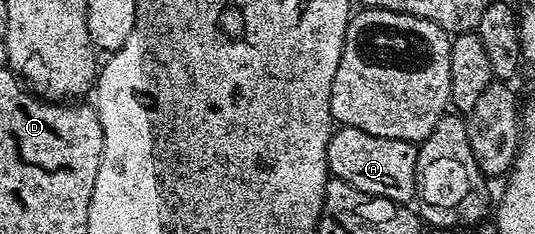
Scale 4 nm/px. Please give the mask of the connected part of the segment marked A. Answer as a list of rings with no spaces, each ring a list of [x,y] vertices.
[[[340,126],[333,129],[326,148],[328,173],[346,180],[346,184],[354,184],[358,192],[382,196],[398,204],[411,203],[416,197],[416,152],[417,147],[406,140],[386,140],[386,136],[370,136],[362,128]]]

